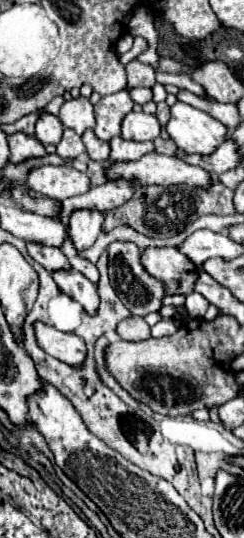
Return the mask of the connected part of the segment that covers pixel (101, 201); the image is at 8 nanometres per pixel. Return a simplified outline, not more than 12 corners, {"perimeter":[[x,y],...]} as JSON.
{"perimeter":[[125,180],[105,182],[85,194],[63,200],[67,222],[77,208],[101,212],[123,204],[137,186]]}

